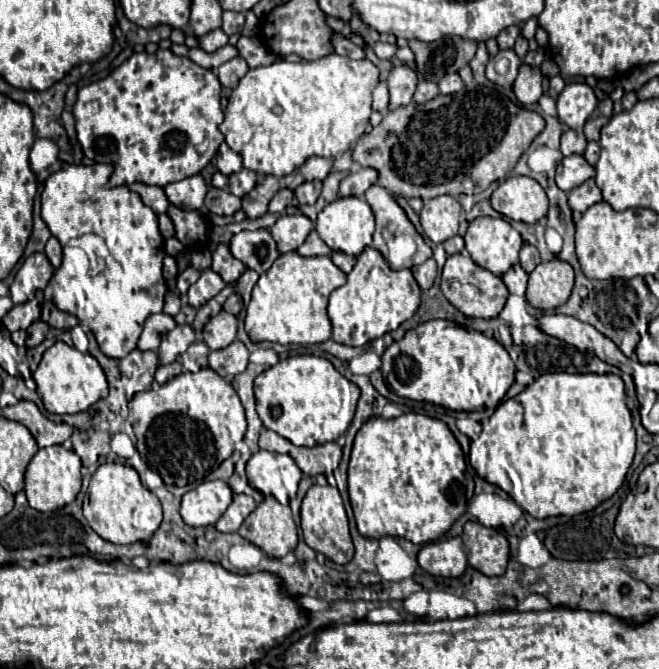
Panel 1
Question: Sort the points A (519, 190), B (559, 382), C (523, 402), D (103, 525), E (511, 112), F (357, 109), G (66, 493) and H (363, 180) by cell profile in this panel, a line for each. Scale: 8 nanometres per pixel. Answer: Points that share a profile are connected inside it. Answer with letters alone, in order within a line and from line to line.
A
B C
D
E
F
G
H

